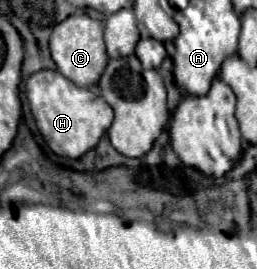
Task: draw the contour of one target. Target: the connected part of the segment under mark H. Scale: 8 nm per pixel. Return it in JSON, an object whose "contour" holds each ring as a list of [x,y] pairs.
{"contour":[[[39,70],[31,74],[27,80],[27,100],[39,132],[49,148],[59,156],[81,158],[99,144],[101,136],[113,122],[113,110],[101,96],[95,96],[87,88],[75,86],[57,70]]]}

